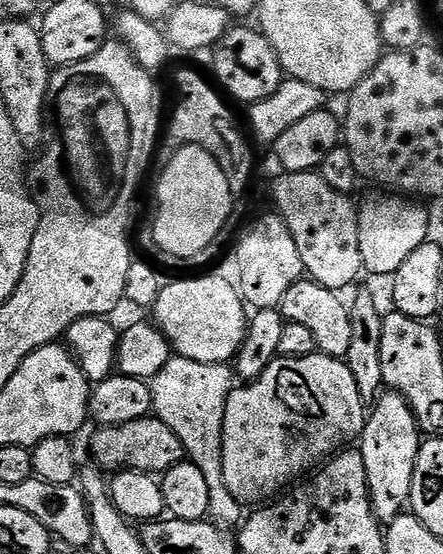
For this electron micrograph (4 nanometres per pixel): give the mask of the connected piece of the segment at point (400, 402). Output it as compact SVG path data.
M380 392L363 423L359 453L365 459L371 510L380 522L389 523L408 508L413 487L413 467L419 454L421 434L409 403L399 393Z

